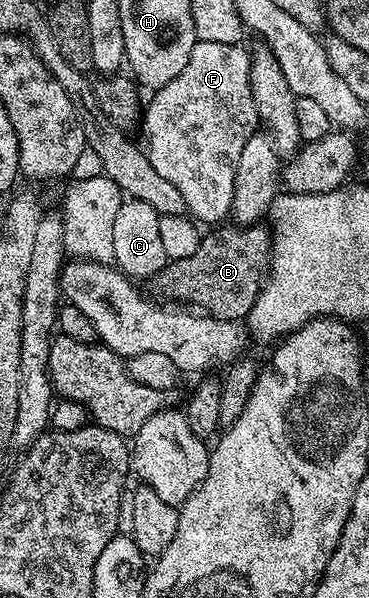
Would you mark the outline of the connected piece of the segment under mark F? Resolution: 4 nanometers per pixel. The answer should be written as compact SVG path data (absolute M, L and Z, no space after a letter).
M197 41L194 51L190 51L190 59L186 67L166 87L155 90L151 94L152 102L147 102L142 113L142 126L148 132L148 146L146 152L150 163L156 157L186 157L184 153L202 145L204 151L222 151L222 155L240 157L242 147L246 147L246 139L257 132L258 118L254 107L254 95L250 91L250 63L252 58L249 50L243 44L206 43Z

